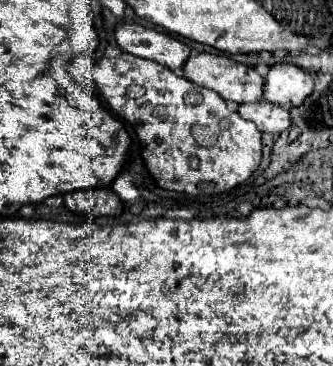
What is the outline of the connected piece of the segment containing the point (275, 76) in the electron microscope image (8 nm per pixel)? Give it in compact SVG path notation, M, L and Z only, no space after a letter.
M281 62L269 66L263 86L263 98L281 106L299 106L313 92L313 78L303 68Z

